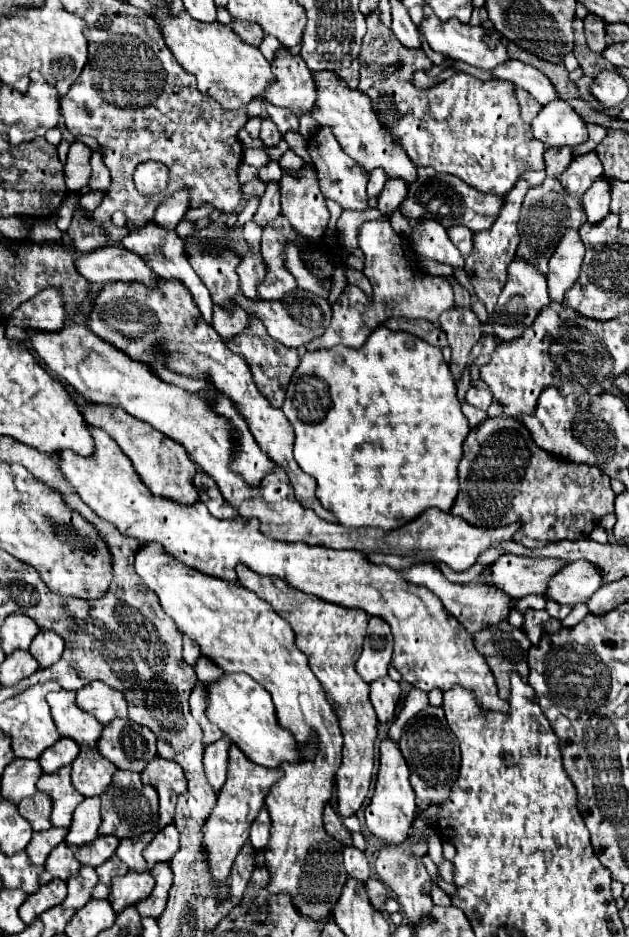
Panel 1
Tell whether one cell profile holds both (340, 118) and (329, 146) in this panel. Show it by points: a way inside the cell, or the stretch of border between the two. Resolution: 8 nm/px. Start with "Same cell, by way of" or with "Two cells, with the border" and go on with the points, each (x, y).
Two cells, with the border (320, 126), (329, 126), (343, 151), (346, 151), (347, 155), (350, 155), (356, 162), (359, 162), (360, 166), (363, 166), (368, 174)

